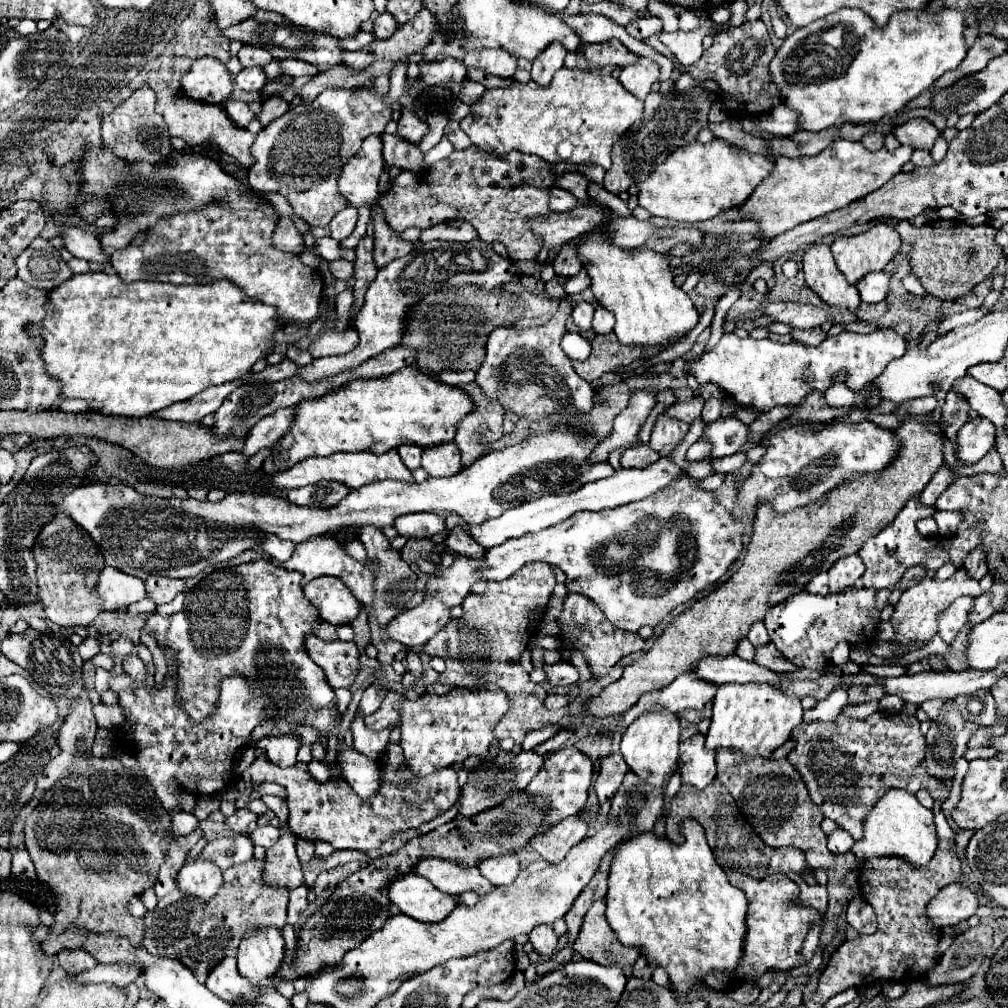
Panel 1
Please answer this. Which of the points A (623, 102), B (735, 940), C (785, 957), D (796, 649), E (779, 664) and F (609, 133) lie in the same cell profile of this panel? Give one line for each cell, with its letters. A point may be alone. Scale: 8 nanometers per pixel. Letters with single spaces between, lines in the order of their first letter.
A F
B
C
D
E

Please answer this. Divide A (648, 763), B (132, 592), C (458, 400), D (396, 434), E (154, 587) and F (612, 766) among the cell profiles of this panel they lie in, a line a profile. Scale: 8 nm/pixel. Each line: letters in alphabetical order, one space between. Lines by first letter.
A
B
C D
E
F

